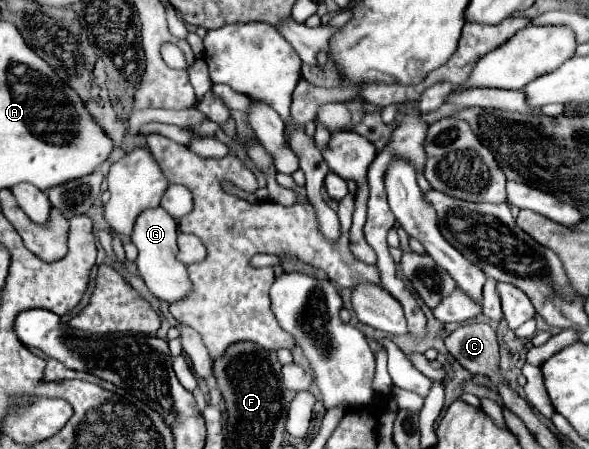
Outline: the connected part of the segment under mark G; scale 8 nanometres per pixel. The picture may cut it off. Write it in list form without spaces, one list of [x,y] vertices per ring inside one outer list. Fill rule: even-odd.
[[[152,208],[152,210],[144,210],[134,224],[134,232],[132,232],[132,242],[138,248],[138,258],[136,258],[136,266],[138,266],[138,274],[144,278],[148,290],[166,302],[176,302],[180,298],[186,298],[192,292],[192,282],[188,278],[188,270],[186,264],[182,264],[176,258],[176,236],[178,236],[178,228],[176,228],[176,220],[164,210],[164,208]]]

